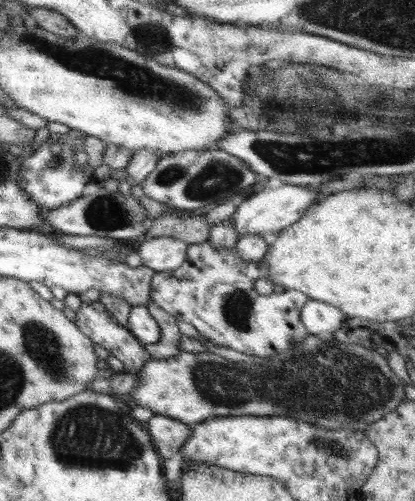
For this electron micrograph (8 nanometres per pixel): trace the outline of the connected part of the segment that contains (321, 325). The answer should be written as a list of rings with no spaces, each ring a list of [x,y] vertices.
[[[313,299],[307,300],[300,313],[300,320],[313,335],[321,331],[337,331],[345,319],[347,317],[337,307]]]

